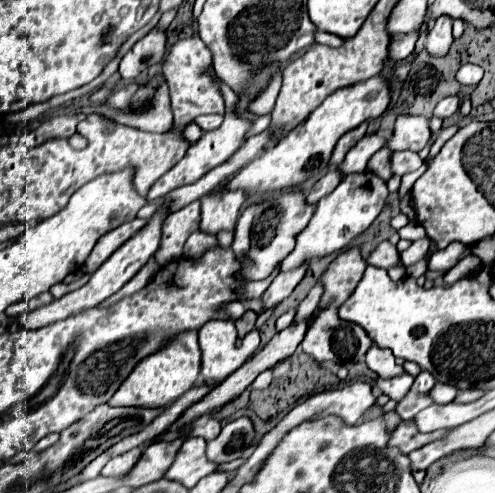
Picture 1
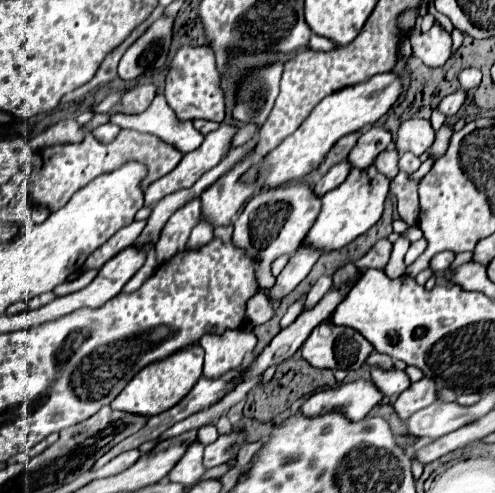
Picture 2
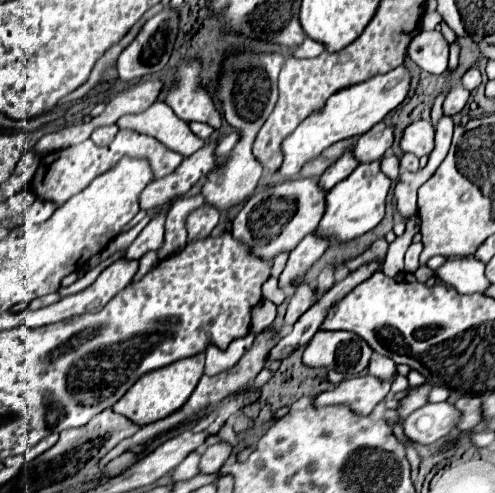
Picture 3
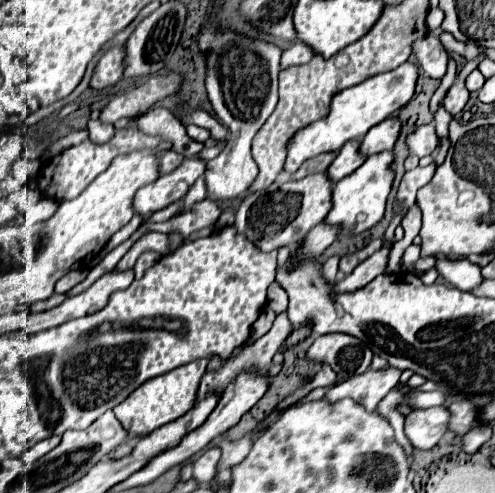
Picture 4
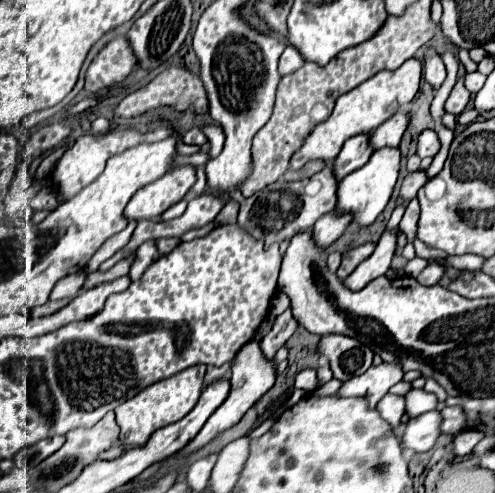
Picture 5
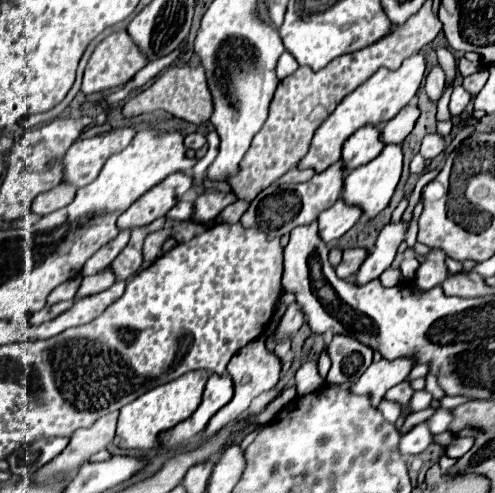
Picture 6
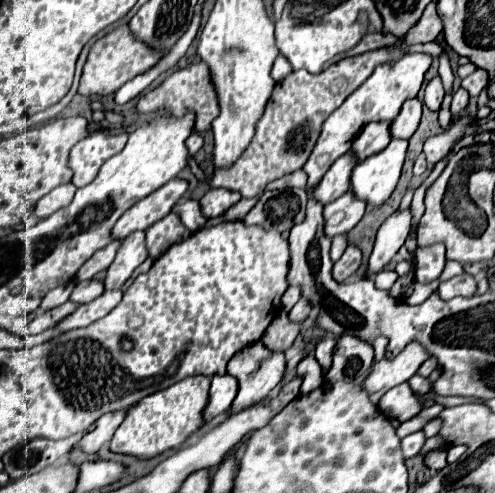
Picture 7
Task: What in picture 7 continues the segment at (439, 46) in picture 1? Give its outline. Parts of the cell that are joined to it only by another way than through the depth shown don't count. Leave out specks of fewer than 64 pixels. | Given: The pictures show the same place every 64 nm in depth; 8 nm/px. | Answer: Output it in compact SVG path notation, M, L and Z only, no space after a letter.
M434 76L428 86L426 86L426 94L424 94L424 104L430 108L430 110L438 110L440 104L442 104L442 98L444 98L444 88L442 88L442 78L440 76Z

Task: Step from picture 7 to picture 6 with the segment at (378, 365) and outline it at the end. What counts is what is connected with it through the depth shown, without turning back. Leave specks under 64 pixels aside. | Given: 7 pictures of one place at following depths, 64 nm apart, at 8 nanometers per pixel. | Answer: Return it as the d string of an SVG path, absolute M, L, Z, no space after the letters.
M396 358L392 362L386 362L386 360L380 360L378 364L374 362L352 386L350 386L350 392L352 394L366 394L372 398L372 406L378 406L380 400L384 398L384 394L400 384L408 372L412 370L412 360L408 358Z

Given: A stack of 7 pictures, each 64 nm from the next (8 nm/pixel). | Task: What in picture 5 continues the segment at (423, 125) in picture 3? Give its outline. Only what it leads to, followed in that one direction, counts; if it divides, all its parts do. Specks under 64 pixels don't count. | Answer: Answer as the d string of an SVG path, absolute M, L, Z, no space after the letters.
M424 130L420 136L418 136L418 150L416 154L420 158L424 156L436 156L436 152L440 150L440 140L438 140L438 134L434 130Z

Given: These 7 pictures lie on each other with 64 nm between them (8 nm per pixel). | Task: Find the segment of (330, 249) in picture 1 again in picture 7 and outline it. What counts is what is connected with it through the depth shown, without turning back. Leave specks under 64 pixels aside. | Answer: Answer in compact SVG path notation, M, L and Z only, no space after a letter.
M392 140L380 154L356 164L350 178L350 192L356 198L366 200L370 208L380 208L398 184L406 148L406 140Z

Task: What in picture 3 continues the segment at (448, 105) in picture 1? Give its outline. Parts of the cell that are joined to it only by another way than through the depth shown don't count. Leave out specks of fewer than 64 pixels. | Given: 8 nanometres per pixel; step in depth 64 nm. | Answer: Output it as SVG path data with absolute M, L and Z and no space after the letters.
M456 86L454 90L450 90L446 94L446 98L444 98L444 114L446 116L458 114L466 106L468 96L470 96L470 92L466 88L462 88L462 86Z

